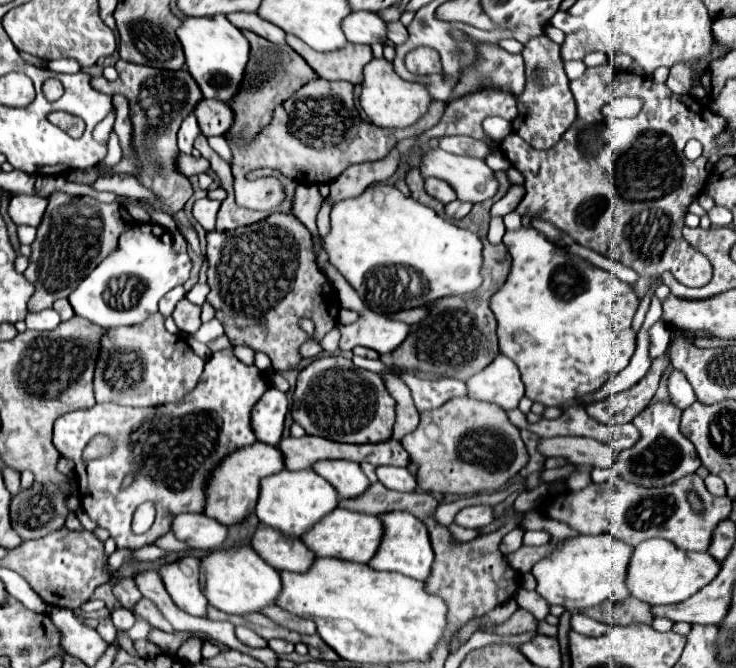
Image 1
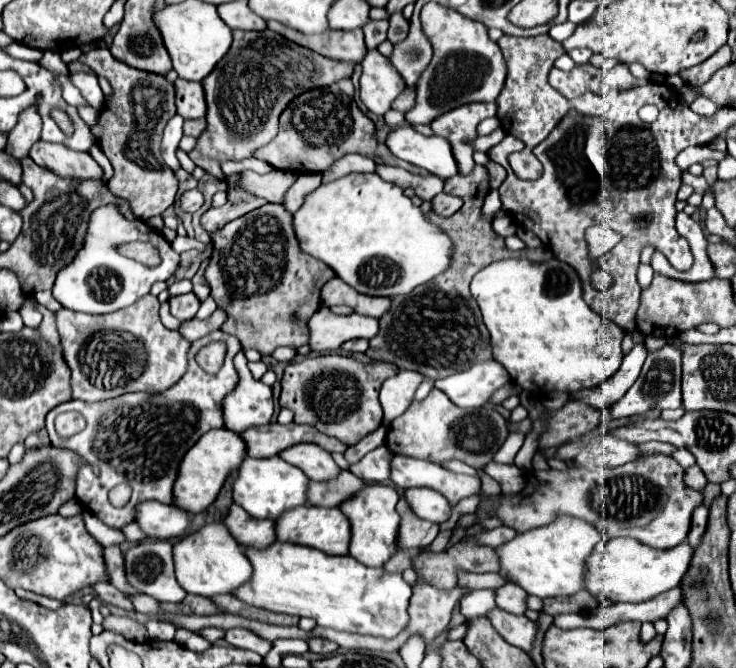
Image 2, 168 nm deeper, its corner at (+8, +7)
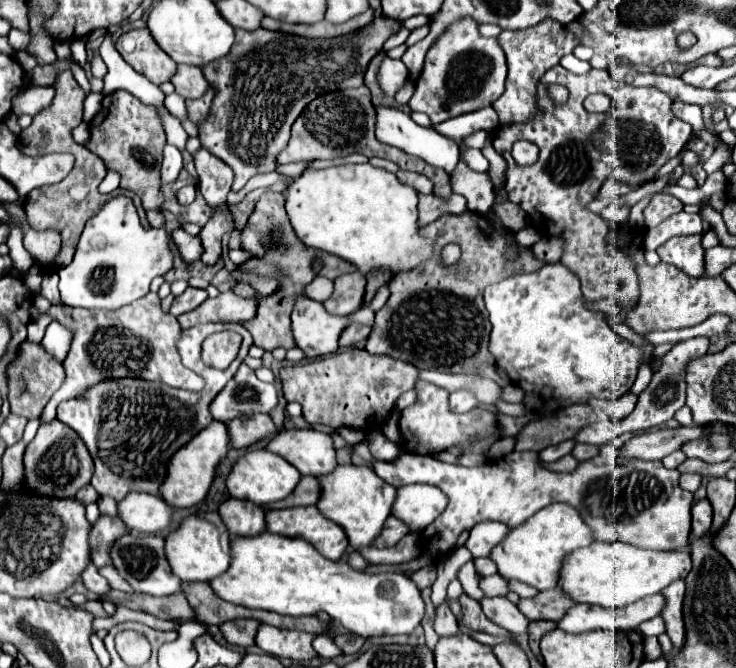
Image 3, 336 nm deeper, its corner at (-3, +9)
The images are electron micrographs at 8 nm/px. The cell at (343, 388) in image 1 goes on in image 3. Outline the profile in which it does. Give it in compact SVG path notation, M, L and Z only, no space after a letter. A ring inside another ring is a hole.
M346 349L306 365L296 363L280 369L284 399L300 403L302 415L310 425L320 423L334 429L340 425L362 431L380 429L398 397L412 389L416 379L418 369L412 363L388 355L370 355L366 349Z

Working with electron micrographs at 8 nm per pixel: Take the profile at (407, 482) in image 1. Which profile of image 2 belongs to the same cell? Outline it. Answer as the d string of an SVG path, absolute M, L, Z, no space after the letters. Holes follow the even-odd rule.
M383 445L367 453L359 463L351 465L351 471L369 483L387 483L391 477L391 459L393 453Z

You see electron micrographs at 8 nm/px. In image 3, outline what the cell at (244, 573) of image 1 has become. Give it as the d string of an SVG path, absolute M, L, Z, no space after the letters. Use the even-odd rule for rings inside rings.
M196 513L180 521L164 539L164 555L176 577L182 581L210 581L222 575L230 565L230 533L218 519L218 513Z

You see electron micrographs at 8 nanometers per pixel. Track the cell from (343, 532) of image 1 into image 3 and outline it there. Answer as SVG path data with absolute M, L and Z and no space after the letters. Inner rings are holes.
M290 507L266 511L266 527L270 533L284 537L300 537L314 545L322 557L336 561L348 547L348 539L340 525L332 523L316 507Z

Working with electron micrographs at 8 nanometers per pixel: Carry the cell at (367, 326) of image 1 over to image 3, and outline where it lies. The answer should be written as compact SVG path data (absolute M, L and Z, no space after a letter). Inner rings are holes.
M298 295L296 303L294 303L294 311L292 311L292 335L294 335L296 347L300 347L304 351L306 359L316 359L316 357L322 357L322 355L336 353L340 331L344 331L344 327L350 321L358 321L358 323L364 323L364 325L372 327L374 325L374 311L370 307L362 307L348 317L336 317L336 315L324 311L322 303L318 303L318 301L314 301L306 295Z

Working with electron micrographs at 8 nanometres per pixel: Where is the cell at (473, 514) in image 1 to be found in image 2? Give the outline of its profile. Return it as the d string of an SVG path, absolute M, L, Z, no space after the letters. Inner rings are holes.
M407 489L405 499L409 499L409 505L413 505L413 513L417 513L417 517L425 517L427 521L439 525L445 523L453 513L449 501L433 489Z

